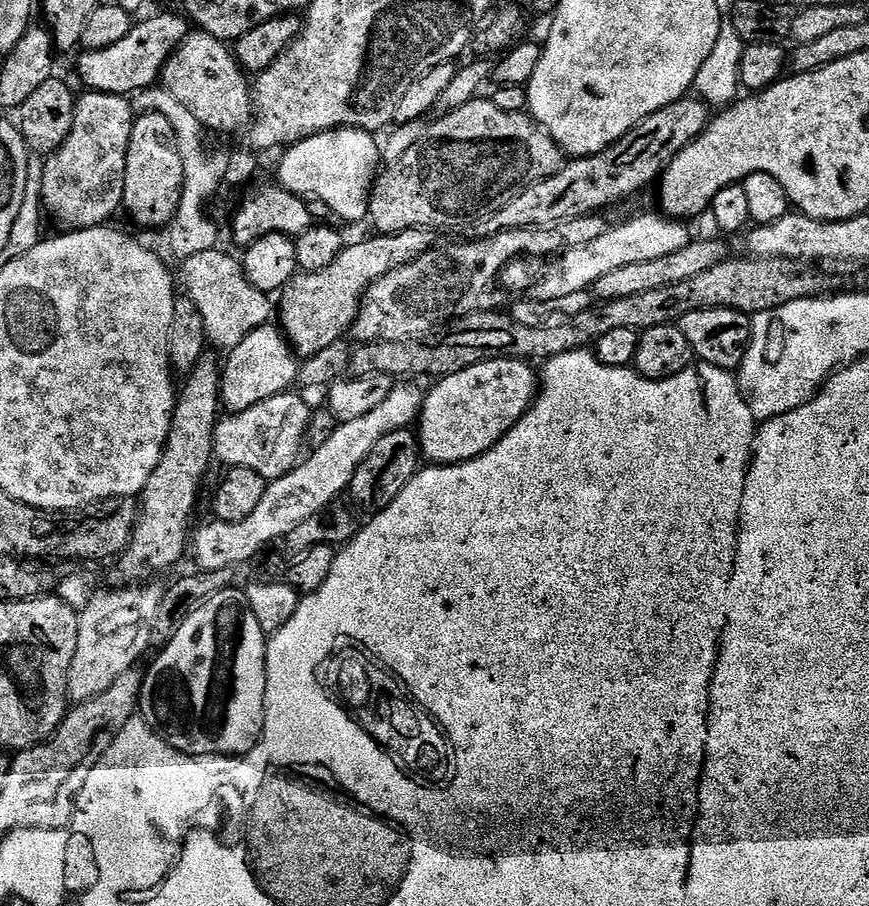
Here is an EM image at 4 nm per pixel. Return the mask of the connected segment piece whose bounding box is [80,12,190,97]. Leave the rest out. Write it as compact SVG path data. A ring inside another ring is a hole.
M172 12L152 16L141 24L139 21L130 30L130 34L122 38L122 42L114 42L114 46L106 50L81 51L80 80L85 84L83 87L94 92L109 92L123 97L127 97L128 92L139 94L151 89L161 79L169 58L176 55L177 48L190 35L189 21L183 15L180 16L175 16Z

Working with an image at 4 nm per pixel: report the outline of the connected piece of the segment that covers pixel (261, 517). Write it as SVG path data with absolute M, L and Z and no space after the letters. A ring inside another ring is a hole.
M400 382L393 387L377 415L364 414L361 418L343 421L306 462L301 461L287 474L273 479L267 485L258 508L248 518L240 522L217 519L214 524L206 525L200 533L197 531L194 536L195 567L202 572L227 573L228 568L235 564L255 561L269 544L283 541L290 530L294 530L294 526L302 526L302 522L311 516L321 515L331 505L329 503L351 485L353 475L368 459L374 446L386 436L390 427L407 427L417 423L424 396L418 389L407 388L404 384L407 383Z

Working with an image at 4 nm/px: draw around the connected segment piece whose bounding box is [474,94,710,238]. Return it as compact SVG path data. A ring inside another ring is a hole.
M685 95L684 99L675 100L670 106L650 114L609 148L593 156L569 159L558 170L558 174L522 190L522 194L518 194L514 202L502 206L502 210L479 221L474 228L475 235L483 238L515 228L551 228L580 216L599 213L604 210L600 208L616 204L638 188L644 187L650 180L655 181L672 157L704 133L709 119L709 105L695 95Z

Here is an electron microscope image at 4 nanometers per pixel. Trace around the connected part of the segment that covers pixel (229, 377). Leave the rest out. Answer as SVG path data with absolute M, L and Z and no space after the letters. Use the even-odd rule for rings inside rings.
M272 322L246 334L246 338L242 338L242 342L238 342L238 346L231 349L227 356L228 368L226 364L222 372L222 388L230 388L230 384L242 386L242 394L234 396L244 396L244 400L248 402L257 404L258 398L265 400L280 396L289 391L293 387L292 383L300 376L301 361L289 344L287 336Z

